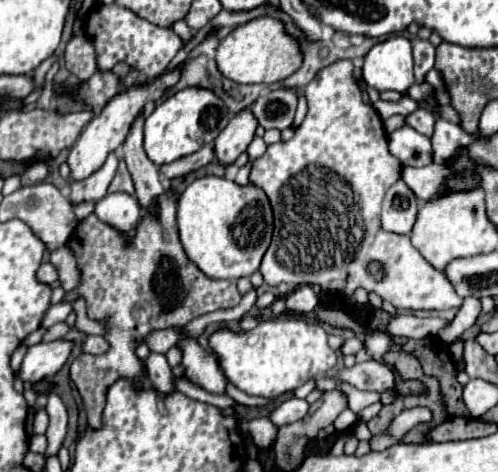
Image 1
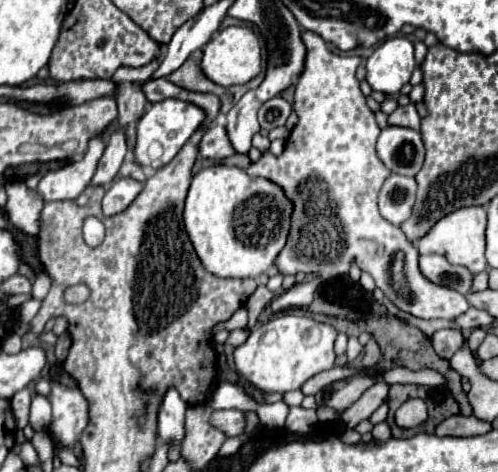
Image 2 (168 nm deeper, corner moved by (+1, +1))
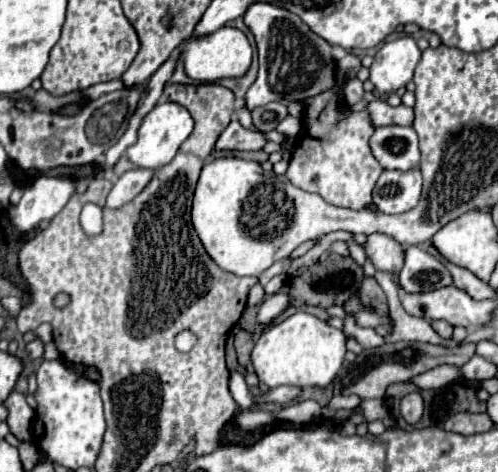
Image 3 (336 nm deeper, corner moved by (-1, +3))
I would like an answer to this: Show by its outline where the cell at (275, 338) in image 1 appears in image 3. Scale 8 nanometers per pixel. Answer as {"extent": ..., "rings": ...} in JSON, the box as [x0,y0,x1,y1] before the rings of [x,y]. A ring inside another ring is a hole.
{"extent":[251,312,345,388],"rings":[[[297,312],[279,324],[263,328],[259,340],[251,352],[251,364],[261,384],[277,388],[283,384],[291,386],[327,386],[339,372],[345,358],[345,334],[333,328],[329,322],[319,320],[313,314]]]}

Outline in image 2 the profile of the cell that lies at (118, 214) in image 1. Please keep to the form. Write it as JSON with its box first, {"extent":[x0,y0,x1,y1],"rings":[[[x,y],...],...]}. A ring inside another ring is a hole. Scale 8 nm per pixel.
{"extent":[103,178,143,216],"rings":[[[119,178],[119,180],[115,180],[107,188],[107,194],[103,198],[103,214],[105,216],[113,216],[113,214],[123,212],[137,198],[141,188],[143,188],[143,184],[133,180],[133,178]]]}

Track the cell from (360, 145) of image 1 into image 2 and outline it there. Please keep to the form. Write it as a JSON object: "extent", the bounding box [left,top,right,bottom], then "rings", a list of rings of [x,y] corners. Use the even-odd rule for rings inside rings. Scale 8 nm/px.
{"extent":[247,30,469,320],"rings":[[[303,30],[303,42],[307,46],[307,62],[293,96],[293,110],[299,122],[291,130],[279,158],[265,152],[259,162],[247,168],[249,176],[263,176],[279,184],[293,202],[291,234],[275,266],[283,276],[315,272],[321,280],[329,280],[347,274],[351,260],[355,260],[361,270],[373,276],[377,288],[381,288],[399,310],[423,320],[455,320],[469,310],[467,298],[423,278],[417,266],[419,252],[415,246],[407,242],[397,226],[381,218],[377,210],[377,192],[391,172],[375,152],[381,130],[365,104],[355,76],[361,58],[333,54],[327,44],[309,30]],[[397,252],[405,254],[405,278],[411,292],[407,300],[403,300],[391,284],[391,258]]]}

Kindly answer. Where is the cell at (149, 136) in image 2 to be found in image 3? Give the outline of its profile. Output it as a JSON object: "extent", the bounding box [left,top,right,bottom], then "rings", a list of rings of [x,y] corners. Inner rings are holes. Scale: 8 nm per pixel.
{"extent":[127,100,195,170],"rings":[[[169,100],[159,102],[159,104],[145,116],[145,120],[143,120],[143,124],[141,124],[141,128],[139,128],[139,138],[137,138],[137,142],[127,148],[129,160],[131,160],[135,166],[139,166],[139,168],[151,168],[151,170],[169,164],[169,162],[175,158],[179,146],[181,146],[181,144],[189,138],[189,134],[193,132],[193,124],[195,124],[195,122],[193,122],[193,116],[191,116],[189,110],[183,108],[181,104],[169,102]]]}

